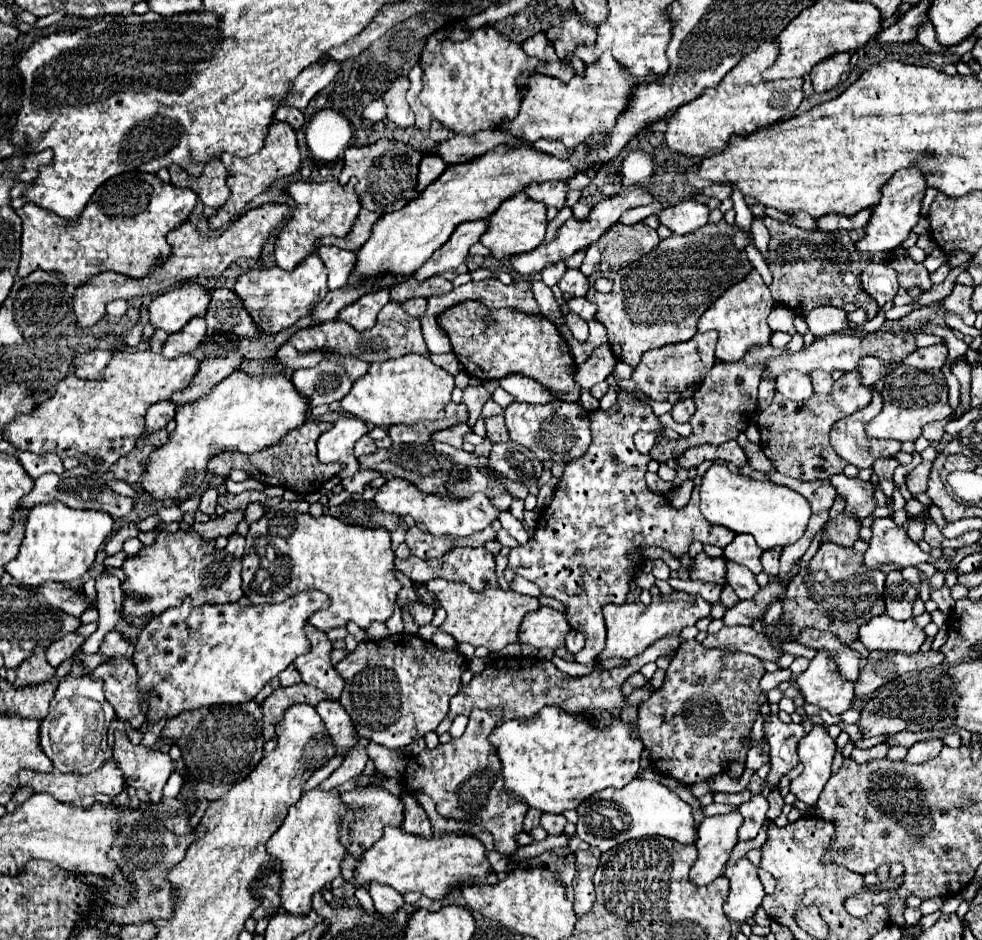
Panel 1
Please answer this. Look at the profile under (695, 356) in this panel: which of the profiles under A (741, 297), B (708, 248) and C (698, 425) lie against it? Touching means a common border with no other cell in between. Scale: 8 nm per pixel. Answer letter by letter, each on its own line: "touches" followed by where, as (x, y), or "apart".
A: touches (716, 340)
B: touches (664, 346)
C: touches (703, 379)

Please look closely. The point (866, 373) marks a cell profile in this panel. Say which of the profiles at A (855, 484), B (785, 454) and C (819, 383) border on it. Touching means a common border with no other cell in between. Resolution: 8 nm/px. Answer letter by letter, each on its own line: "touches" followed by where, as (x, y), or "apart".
A: apart
B: touches (860, 379)
C: apart

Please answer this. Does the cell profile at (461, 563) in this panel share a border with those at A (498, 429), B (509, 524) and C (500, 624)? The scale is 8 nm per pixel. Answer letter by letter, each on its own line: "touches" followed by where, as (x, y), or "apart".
A: apart
B: apart
C: touches (461, 582)

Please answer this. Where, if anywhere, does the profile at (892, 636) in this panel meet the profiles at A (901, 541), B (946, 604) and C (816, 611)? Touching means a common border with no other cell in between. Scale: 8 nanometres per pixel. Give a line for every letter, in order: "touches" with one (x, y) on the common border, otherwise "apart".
A: apart
B: apart
C: touches (866, 622)

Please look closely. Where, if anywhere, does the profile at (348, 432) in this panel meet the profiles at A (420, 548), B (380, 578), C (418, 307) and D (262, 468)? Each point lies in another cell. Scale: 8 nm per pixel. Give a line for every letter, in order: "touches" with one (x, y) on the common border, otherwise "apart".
A: apart
B: apart
C: apart
D: touches (317, 448)

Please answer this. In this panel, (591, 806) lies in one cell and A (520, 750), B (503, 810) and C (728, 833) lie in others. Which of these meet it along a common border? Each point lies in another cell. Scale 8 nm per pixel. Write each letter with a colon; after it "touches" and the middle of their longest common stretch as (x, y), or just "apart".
A: touches (606, 788)
B: apart
C: touches (697, 834)

